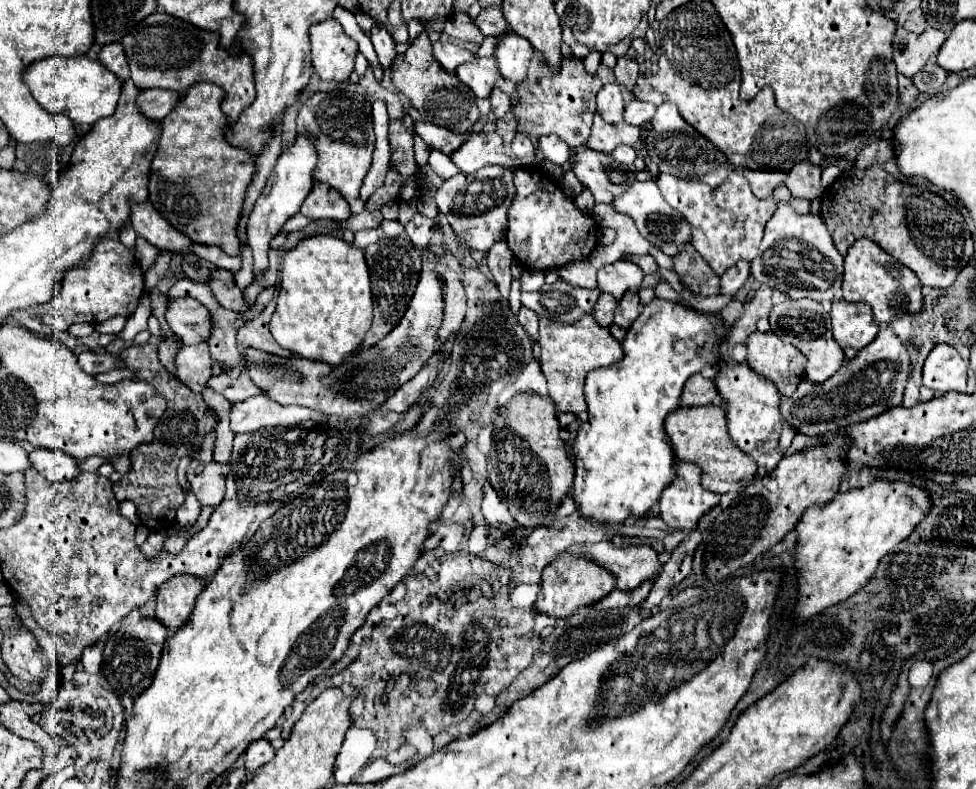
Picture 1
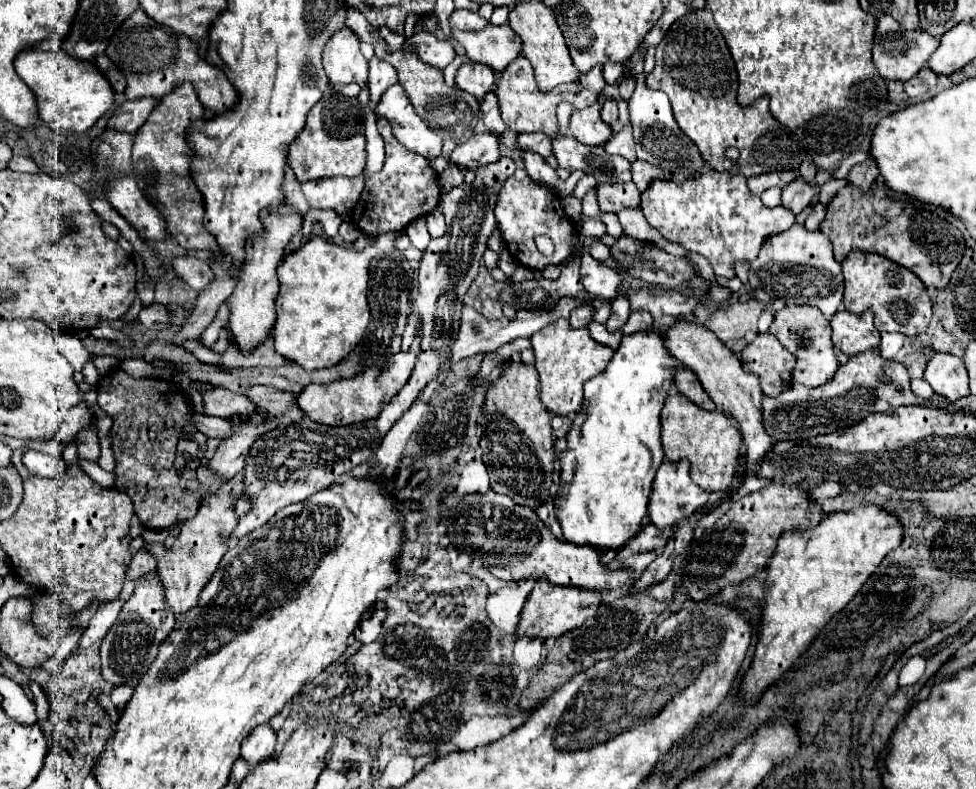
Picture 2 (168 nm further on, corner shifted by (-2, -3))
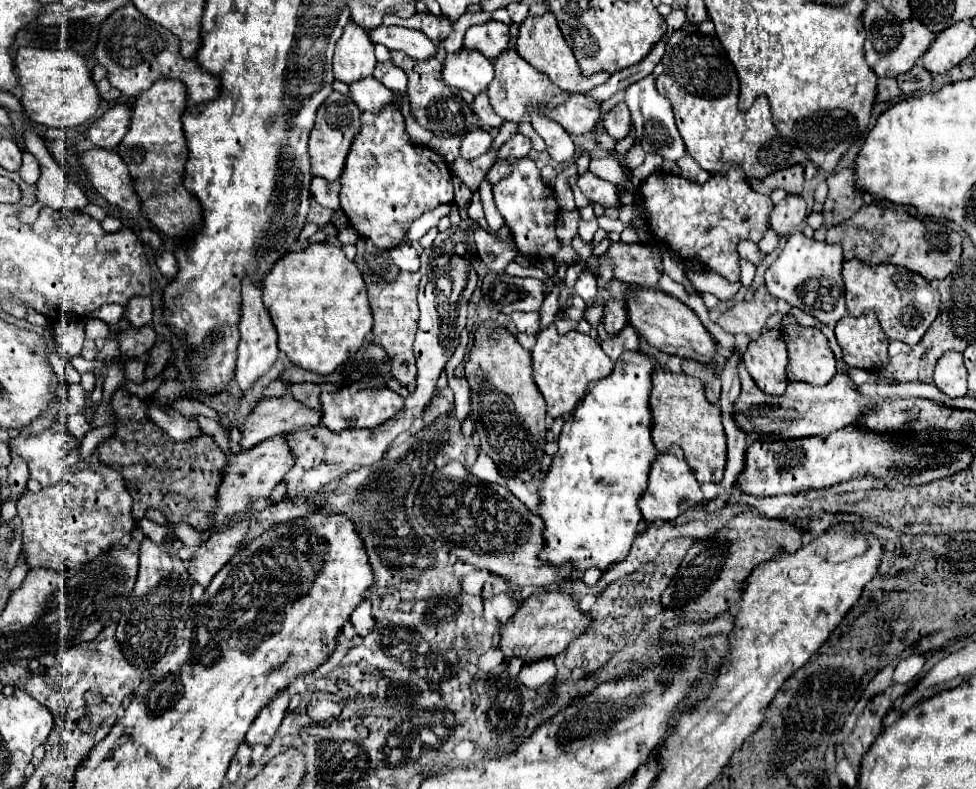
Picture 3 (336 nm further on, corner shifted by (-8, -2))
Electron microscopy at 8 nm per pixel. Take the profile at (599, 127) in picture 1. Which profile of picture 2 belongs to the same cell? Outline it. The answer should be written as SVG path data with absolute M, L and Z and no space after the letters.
M599 101L586 110L574 110L570 116L570 136L586 146L604 146L614 136L600 116L601 104Z

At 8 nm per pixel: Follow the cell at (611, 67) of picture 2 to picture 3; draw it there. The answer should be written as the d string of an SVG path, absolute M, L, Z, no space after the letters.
M544 13L542 17L528 17L522 23L520 35L516 41L516 51L536 71L548 75L550 81L562 91L590 91L610 78L610 73L605 71L597 73L593 77L584 77L580 73L580 67L576 65L574 53L572 53L572 49L568 49L564 37L560 37L560 27L556 25L556 19L552 17L552 13Z

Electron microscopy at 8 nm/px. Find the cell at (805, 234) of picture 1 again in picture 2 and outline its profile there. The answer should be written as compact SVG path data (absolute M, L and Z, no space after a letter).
M794 224L790 230L766 238L748 274L752 288L760 288L772 298L782 298L792 304L816 306L828 320L842 302L844 276L840 264L834 260L830 240L820 230L812 232L804 224Z

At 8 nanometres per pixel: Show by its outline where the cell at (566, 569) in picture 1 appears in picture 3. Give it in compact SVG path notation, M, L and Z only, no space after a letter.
M544 591L538 595L530 595L518 605L516 613L500 629L498 649L504 653L506 661L516 657L524 663L536 663L540 659L556 657L558 653L562 653L572 639L582 635L588 623L590 617L576 609L576 603L570 595L564 595L560 591Z

